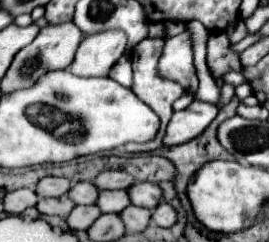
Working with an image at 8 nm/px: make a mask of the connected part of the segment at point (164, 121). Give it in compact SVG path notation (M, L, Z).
M148 37L148 39L144 39L144 41L140 41L139 44L136 45L138 47L135 50L135 53L132 57L132 70L133 70L133 85L132 91L140 101L144 101L158 117L160 117L160 129L158 129L158 133L156 133L156 137L152 139L152 141L146 141L146 143L126 143L124 145L124 149L128 151L128 153L142 153L142 151L154 151L154 149L158 149L158 147L162 147L162 137L164 137L164 131L166 131L166 125L168 125L168 121L170 121L170 117L172 117L172 103L184 93L184 89L182 89L182 85L180 83L176 83L176 81L166 81L162 75L160 75L160 71L158 71L158 59L160 59L160 55L162 55L162 47L164 47L164 39L152 39L152 37Z

